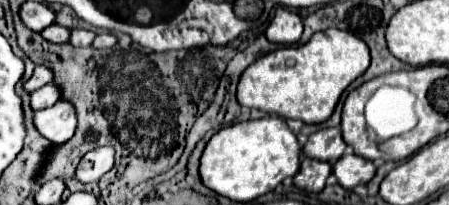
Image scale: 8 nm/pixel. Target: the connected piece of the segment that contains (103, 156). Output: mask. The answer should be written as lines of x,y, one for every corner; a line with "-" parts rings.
96,147
92,153
86,153
76,169
76,179
80,183
98,181
104,173
108,173
114,165
114,149
112,147

